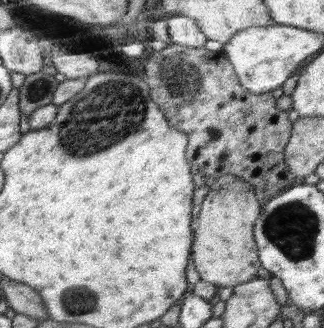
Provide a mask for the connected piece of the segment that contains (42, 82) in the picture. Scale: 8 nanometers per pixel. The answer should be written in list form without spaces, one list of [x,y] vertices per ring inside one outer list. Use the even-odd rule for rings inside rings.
[[[36,72],[26,78],[26,82],[19,89],[22,92],[22,113],[31,116],[41,108],[54,104],[54,96],[60,87],[57,76],[47,72]]]

